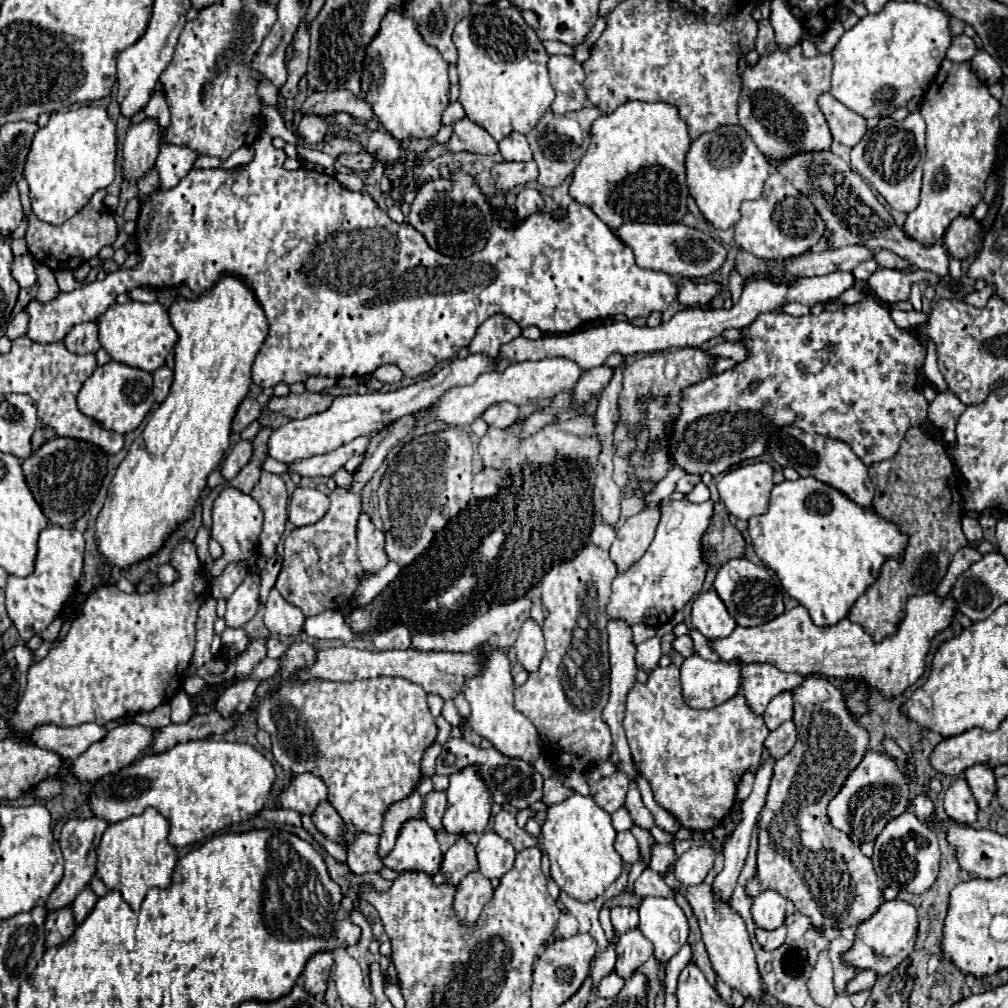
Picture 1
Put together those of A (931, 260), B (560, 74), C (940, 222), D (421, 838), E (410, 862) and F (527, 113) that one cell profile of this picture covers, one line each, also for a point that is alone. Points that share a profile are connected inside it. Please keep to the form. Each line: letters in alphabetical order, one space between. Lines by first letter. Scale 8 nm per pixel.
A
B
C
D E
F

